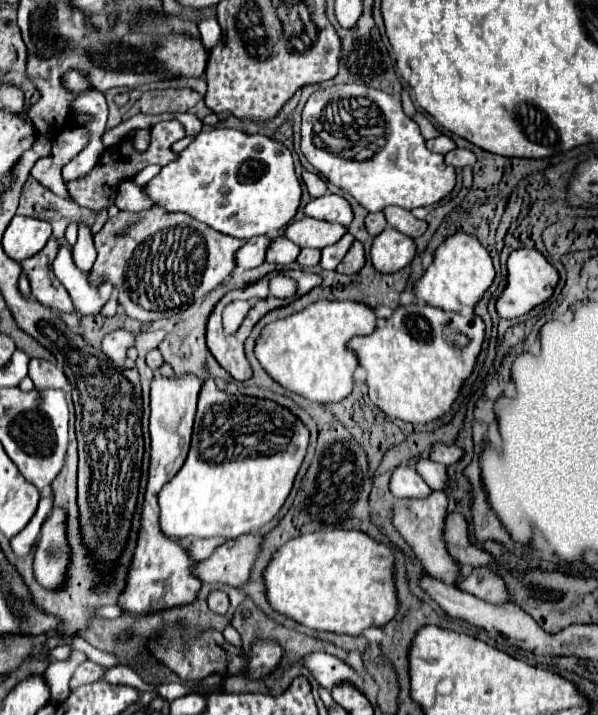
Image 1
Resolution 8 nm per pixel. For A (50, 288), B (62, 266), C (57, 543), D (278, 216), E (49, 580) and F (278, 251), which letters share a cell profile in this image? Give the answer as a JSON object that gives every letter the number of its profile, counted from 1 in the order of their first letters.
{"A":1,"B":2,"C":3,"D":4,"E":3,"F":5}

